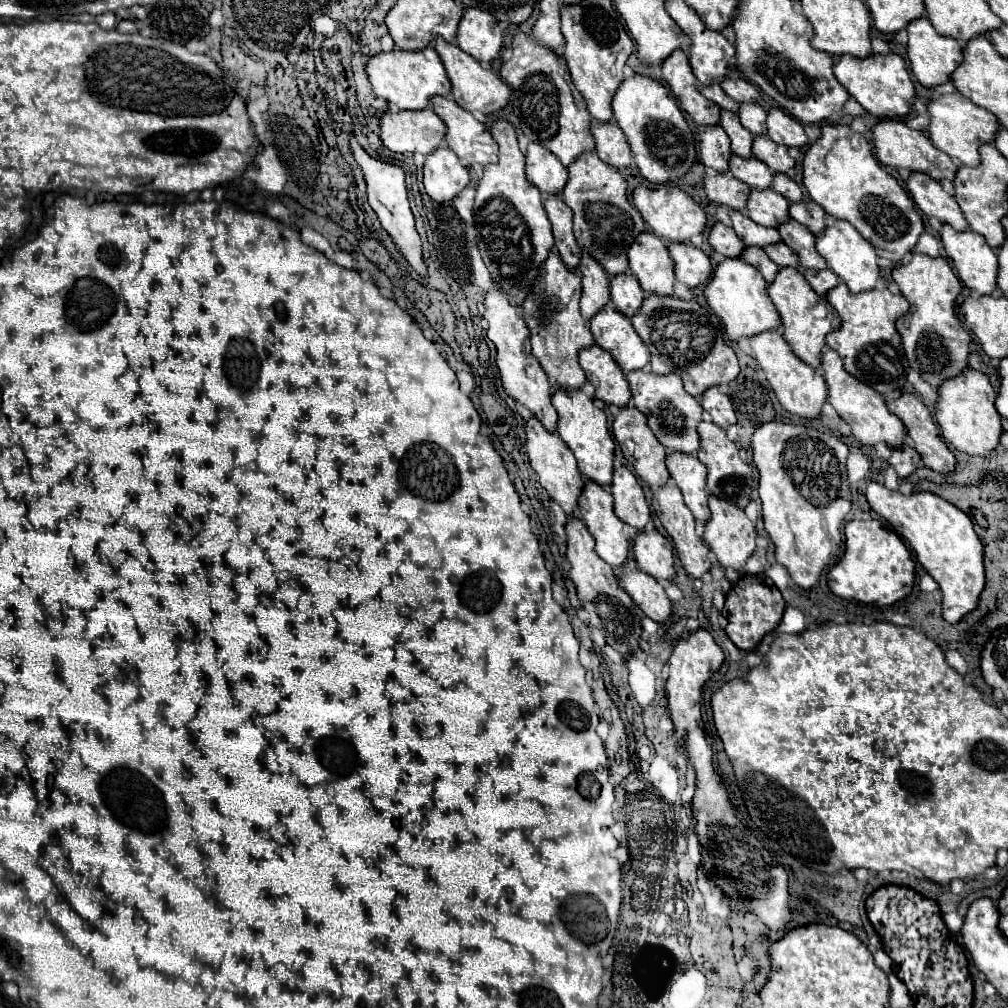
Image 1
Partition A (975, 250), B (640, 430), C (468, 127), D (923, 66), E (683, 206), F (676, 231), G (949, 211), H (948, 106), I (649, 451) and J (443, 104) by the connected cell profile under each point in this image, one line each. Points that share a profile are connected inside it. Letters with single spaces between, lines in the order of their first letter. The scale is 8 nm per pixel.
A
B I
C J
D
E F
G
H

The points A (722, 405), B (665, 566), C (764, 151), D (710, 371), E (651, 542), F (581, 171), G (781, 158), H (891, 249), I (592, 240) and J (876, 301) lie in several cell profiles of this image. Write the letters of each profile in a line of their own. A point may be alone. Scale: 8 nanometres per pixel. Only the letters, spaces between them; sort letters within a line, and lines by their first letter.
A
B E
C G
D
F I
H
J

